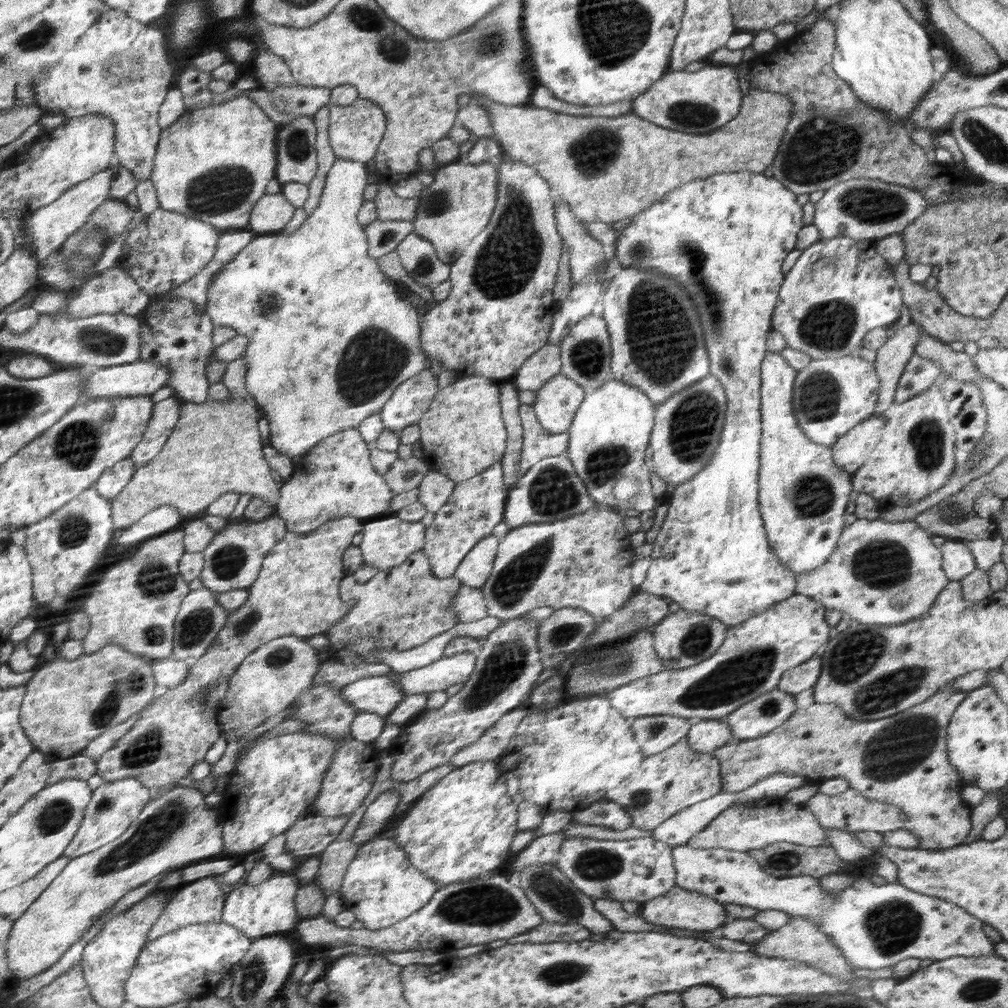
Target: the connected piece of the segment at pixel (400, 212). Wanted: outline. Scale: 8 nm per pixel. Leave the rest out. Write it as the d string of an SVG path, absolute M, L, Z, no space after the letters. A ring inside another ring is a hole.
M380 182L374 202L376 202L378 220L413 222L420 199L418 197L411 199L397 197L392 185Z

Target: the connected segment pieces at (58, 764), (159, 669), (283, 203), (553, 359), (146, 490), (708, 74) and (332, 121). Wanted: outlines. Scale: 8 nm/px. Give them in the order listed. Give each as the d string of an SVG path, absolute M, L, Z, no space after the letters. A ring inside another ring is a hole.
M82 754L56 761L52 767L54 767L54 774L50 776L48 786L71 778L90 780L92 776L99 774L99 761Z
M174 658L154 659L154 675L158 681L158 693L164 694L190 678L193 661L174 660Z
M280 192L269 194L256 202L251 211L251 226L258 235L282 231L292 220L296 206Z
M560 343L546 344L539 352L531 354L511 379L520 391L536 391L561 369Z
M244 358L229 363L222 380L232 391L228 400L184 404L183 420L163 452L152 463L137 469L125 491L113 500L117 529L129 529L160 506L178 508L184 519L198 516L220 498L234 492L262 498L272 508L277 506L280 484L274 480L265 460L258 432L258 404L247 390L247 372Z
M709 65L700 70L669 72L651 89L633 99L631 112L670 130L710 134L731 122L739 114L742 104L743 94L735 70L728 65Z
M358 97L348 105L327 104L329 108L328 143L336 157L366 163L376 156L378 145L386 130L386 115L372 99Z

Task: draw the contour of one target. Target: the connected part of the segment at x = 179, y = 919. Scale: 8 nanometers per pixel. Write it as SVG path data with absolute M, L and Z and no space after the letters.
M213 876L182 885L182 889L177 892L165 913L162 914L159 924L152 930L148 943L152 943L152 941L176 930L184 929L186 926L202 923L220 924L225 918L228 898L229 895L222 889L218 879Z

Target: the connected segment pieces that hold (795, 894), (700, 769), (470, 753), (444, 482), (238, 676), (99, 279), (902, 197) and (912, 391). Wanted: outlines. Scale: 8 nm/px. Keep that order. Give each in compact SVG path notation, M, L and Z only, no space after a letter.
M688 845L676 846L676 870L680 870L680 887L700 891L718 903L734 903L750 906L758 911L782 910L795 917L806 917L821 926L824 933L842 949L853 967L878 970L894 967L909 958L931 958L932 961L947 960L952 957L996 956L996 943L983 932L982 919L975 918L956 903L947 902L932 895L922 894L902 886L898 881L877 886L870 882L866 873L856 873L856 882L838 894L824 892L819 879L808 875L778 877L762 870L754 858L748 854L724 848L692 848Z
M686 736L658 754L645 756L636 772L608 790L605 797L624 807L634 827L652 831L680 810L715 797L722 788L722 766L719 759L714 753L694 750Z
M518 706L502 715L494 725L488 727L480 738L461 748L448 764L461 767L473 762L498 760L520 721L528 714L529 706Z
M428 470L418 490L418 502L424 504L427 510L420 521L430 524L444 504L452 498L456 483L439 471Z
M284 636L266 642L254 652L244 658L244 662L232 678L232 688L230 688L229 698L220 708L218 720L222 727L222 737L225 739L228 735L242 735L258 725L262 724L266 718L274 717L279 712L287 710L295 703L300 693L308 688L308 685L315 682L316 673L320 672L320 665L323 661L318 656L319 651L308 644L304 637Z
M116 266L105 270L90 282L84 284L73 297L66 313L74 316L74 318L88 318L89 316L96 316L102 313L137 315L145 311L152 300L154 300L154 297L149 295L136 282L136 278L130 276L122 267Z
M856 178L840 182L823 191L817 203L812 225L820 230L820 238L848 236L856 240L878 240L899 234L928 208L928 199L912 187L892 184L878 179Z
M916 356L907 363L906 368L896 384L894 404L902 404L906 400L924 392L932 383L936 382L934 376L940 376L943 368L934 364L923 356Z

